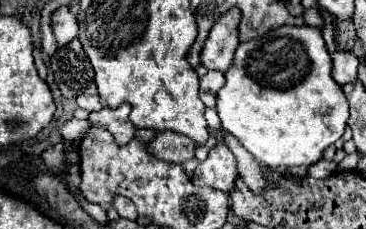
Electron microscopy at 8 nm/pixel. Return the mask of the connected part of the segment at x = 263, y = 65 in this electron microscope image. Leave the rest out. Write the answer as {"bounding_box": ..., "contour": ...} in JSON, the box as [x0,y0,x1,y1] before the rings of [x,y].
{"bounding_box":[218,26,348,166],"contour":[[[280,26],[278,30],[272,30],[270,34],[264,34],[262,38],[256,38],[256,40],[250,40],[250,42],[242,42],[236,50],[236,56],[234,56],[234,62],[232,66],[228,68],[226,72],[226,84],[222,88],[222,92],[218,92],[218,114],[220,114],[220,120],[222,120],[222,128],[226,132],[230,132],[232,136],[236,136],[240,140],[240,144],[262,164],[262,166],[312,166],[316,164],[324,150],[334,144],[338,138],[342,138],[344,134],[344,128],[346,128],[346,122],[348,122],[348,100],[342,92],[342,88],[334,82],[332,74],[332,60],[330,60],[330,54],[326,50],[326,44],[322,40],[322,30],[320,28],[314,28],[314,26]]]}

